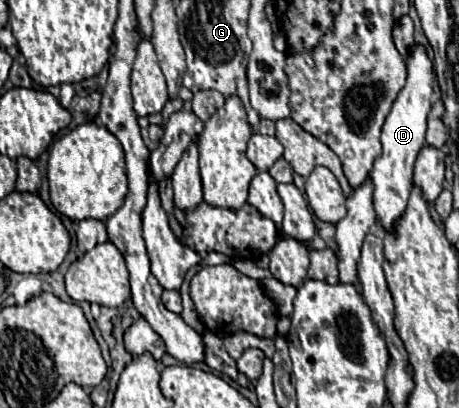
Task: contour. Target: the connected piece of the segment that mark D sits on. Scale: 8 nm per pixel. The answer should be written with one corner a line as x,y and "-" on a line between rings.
415,44
411,50
411,56
407,58
407,82
403,90
397,94
391,112
385,118
383,130
381,130
381,144
383,152
375,160
371,178
373,178
373,202
377,212
377,222
385,230
393,230
393,222
401,218
411,186
413,186
413,164
419,154
419,150
425,146
425,132
427,132
427,116
431,110
431,94
433,94
433,64
425,50
425,46

